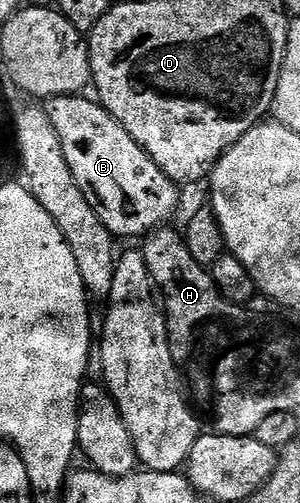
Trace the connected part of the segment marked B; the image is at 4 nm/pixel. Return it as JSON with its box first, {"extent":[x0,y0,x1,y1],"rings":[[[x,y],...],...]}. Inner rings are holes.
{"extent":[45,95,179,238],"rings":[[[85,95],[55,96],[53,100],[45,101],[46,116],[52,122],[56,134],[60,138],[60,146],[64,150],[64,158],[72,170],[72,178],[76,178],[76,186],[90,200],[92,210],[104,222],[104,226],[116,238],[122,236],[145,237],[154,229],[161,228],[174,216],[178,208],[179,185],[167,178],[156,166],[156,162],[139,144],[134,141],[132,134],[112,118],[97,99],[85,100]]]}

